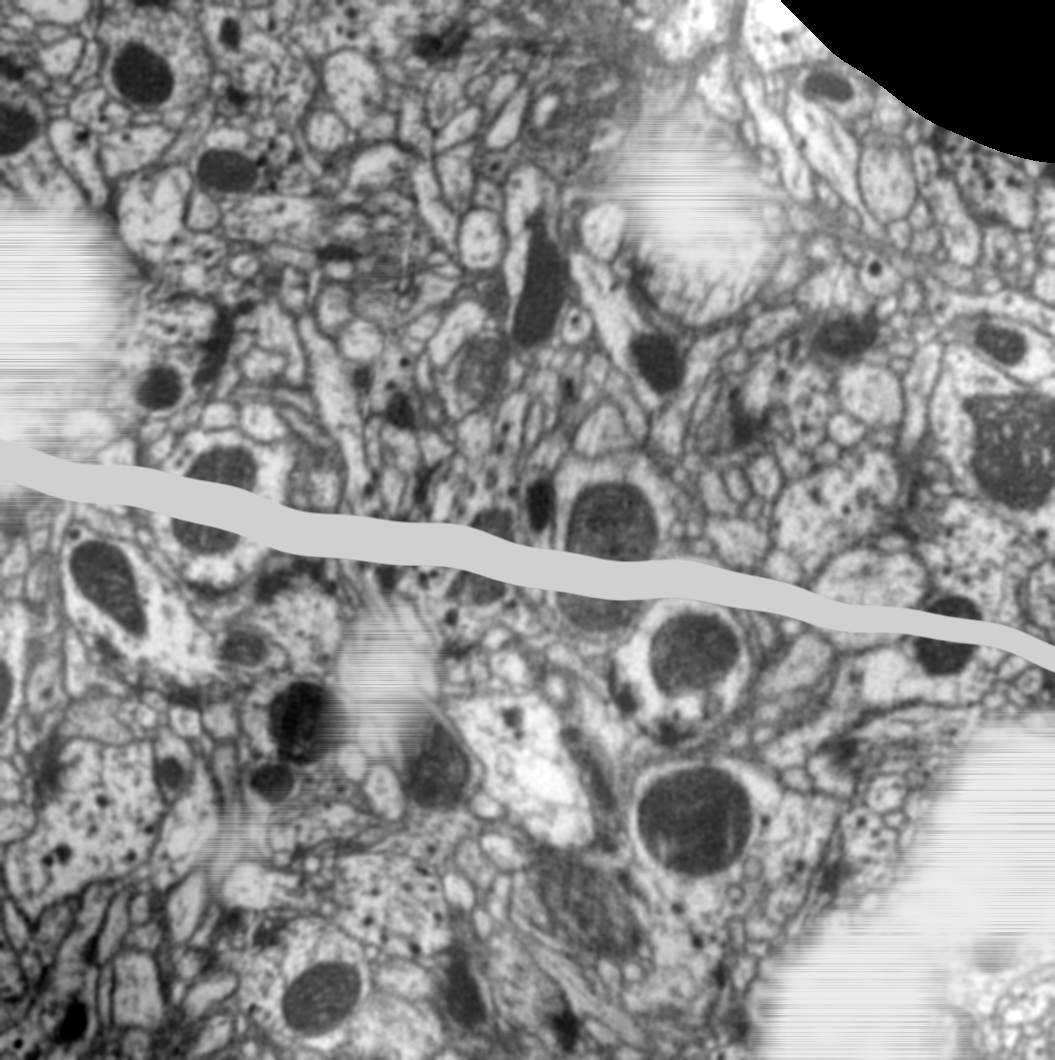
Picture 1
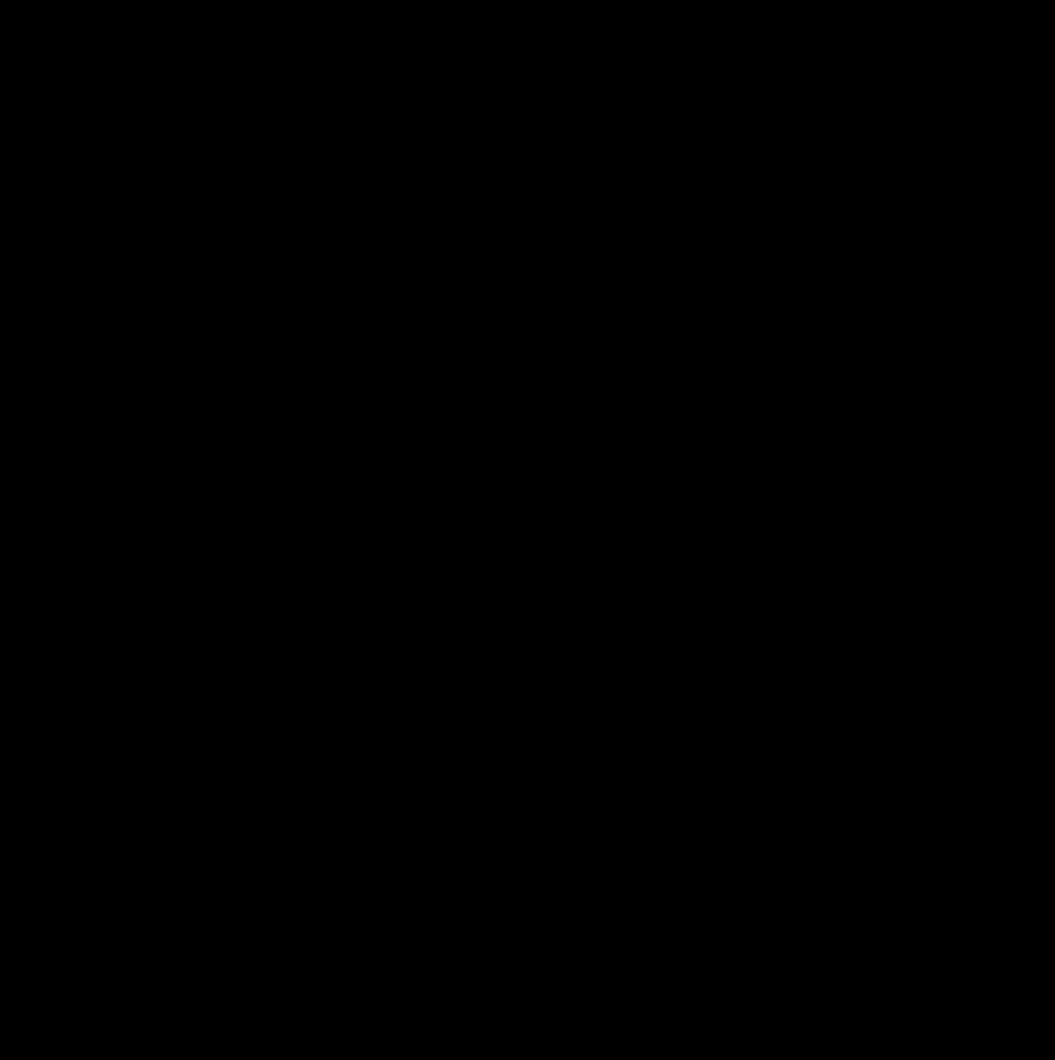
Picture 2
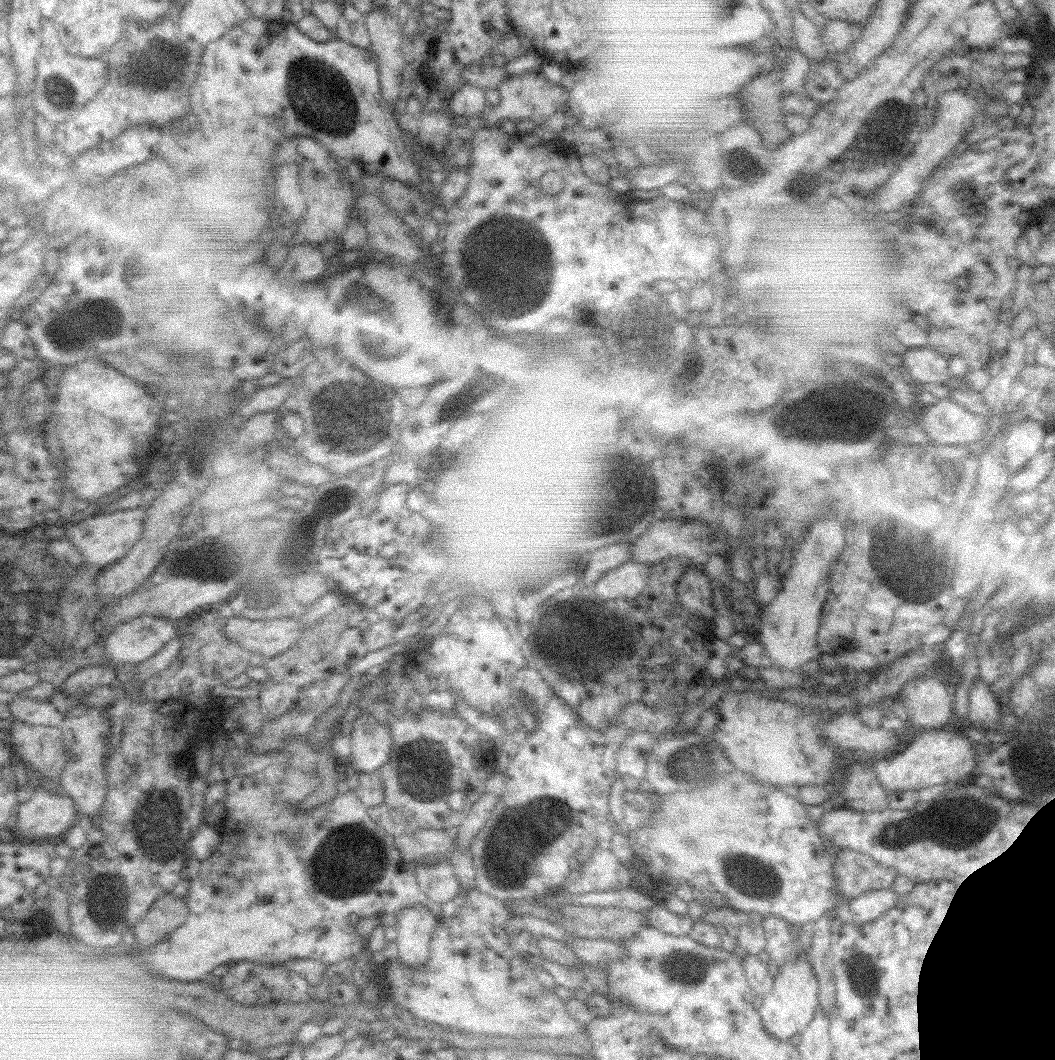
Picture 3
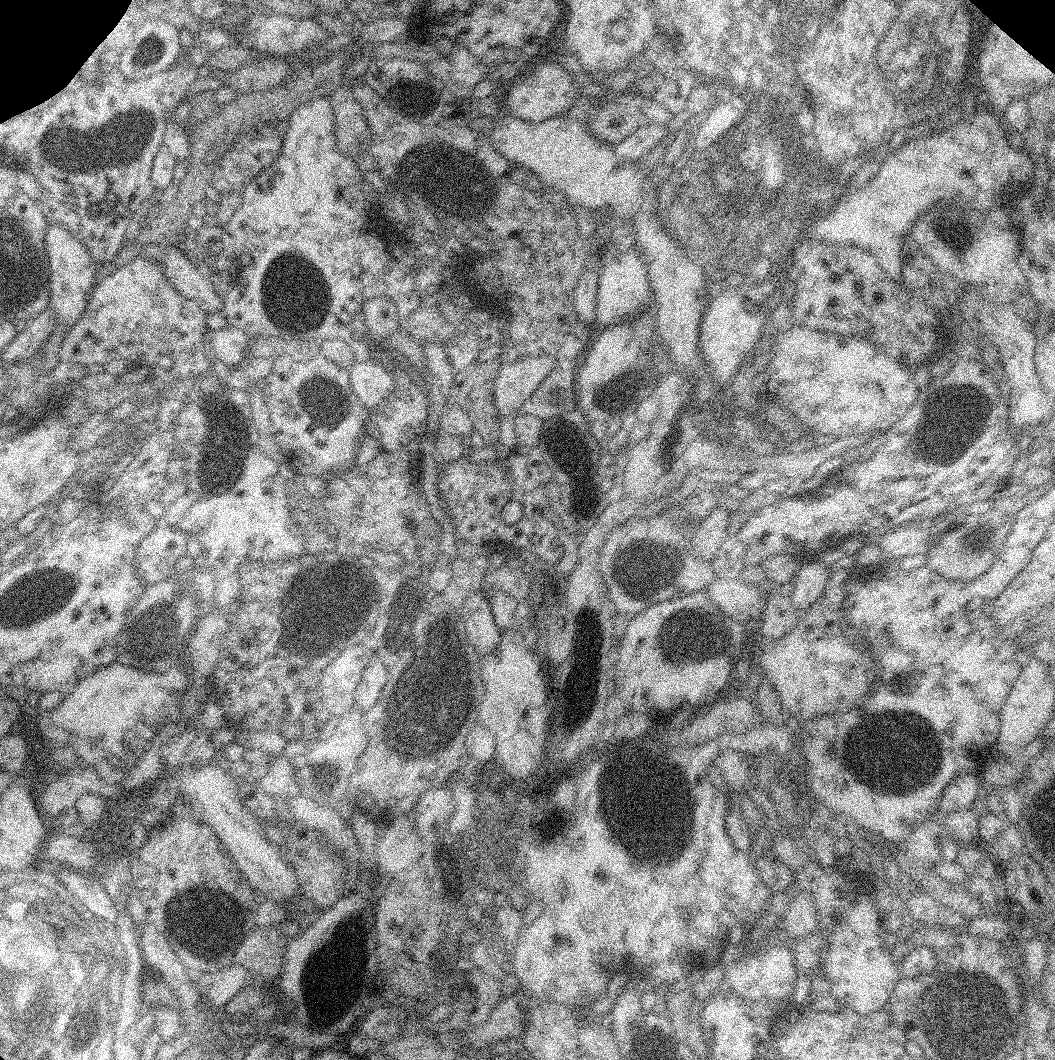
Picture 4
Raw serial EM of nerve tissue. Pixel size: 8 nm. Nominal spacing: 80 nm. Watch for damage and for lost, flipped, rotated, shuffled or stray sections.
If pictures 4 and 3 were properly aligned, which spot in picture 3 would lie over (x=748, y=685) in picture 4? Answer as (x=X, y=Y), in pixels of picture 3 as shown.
(x=365, y=243)

